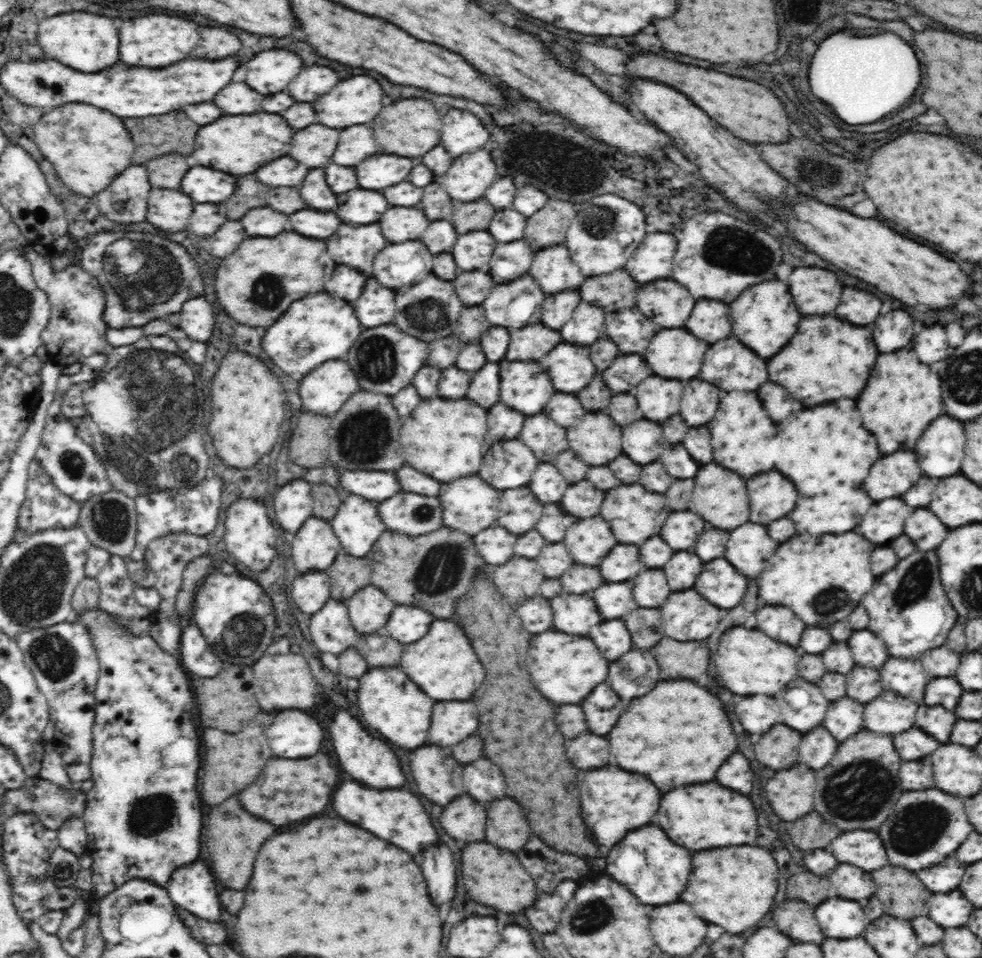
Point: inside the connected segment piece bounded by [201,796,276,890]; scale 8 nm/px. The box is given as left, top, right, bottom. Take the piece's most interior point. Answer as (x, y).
(232, 836)

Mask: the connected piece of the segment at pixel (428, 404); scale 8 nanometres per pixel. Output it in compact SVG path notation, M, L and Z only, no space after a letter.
M424 400L400 428L404 460L412 468L440 482L478 474L482 458L494 444L494 438L488 434L486 422L486 410L474 400Z

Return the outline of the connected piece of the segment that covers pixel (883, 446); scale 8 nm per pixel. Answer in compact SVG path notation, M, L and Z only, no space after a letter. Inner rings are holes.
M898 350L892 354L880 354L864 392L858 396L858 410L864 418L864 426L876 436L882 454L914 450L916 440L926 426L944 414L940 378L930 366L920 364L914 352Z

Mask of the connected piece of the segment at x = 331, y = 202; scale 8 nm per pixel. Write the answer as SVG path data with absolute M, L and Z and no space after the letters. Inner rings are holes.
M322 168L308 172L306 180L302 182L300 194L302 194L304 202L308 204L308 208L314 208L314 210L330 210L330 208L338 206L336 194L326 186Z

